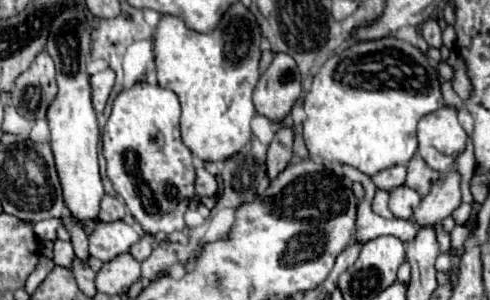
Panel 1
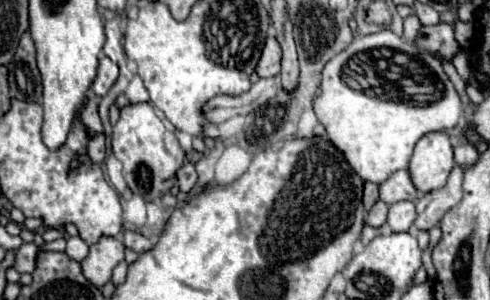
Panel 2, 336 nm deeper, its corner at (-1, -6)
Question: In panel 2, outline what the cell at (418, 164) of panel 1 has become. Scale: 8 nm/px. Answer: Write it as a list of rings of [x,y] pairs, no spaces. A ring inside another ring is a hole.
[[[408,170],[394,172],[386,182],[380,184],[380,200],[384,200],[388,206],[400,200],[416,200],[418,190],[410,180]]]

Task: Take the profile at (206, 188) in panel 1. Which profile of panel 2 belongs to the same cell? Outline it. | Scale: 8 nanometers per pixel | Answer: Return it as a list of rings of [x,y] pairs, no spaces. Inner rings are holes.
[[[186,162],[186,164],[176,172],[176,176],[178,176],[178,186],[180,186],[182,192],[190,192],[190,190],[196,186],[196,182],[198,182],[196,168],[194,168],[190,162]]]

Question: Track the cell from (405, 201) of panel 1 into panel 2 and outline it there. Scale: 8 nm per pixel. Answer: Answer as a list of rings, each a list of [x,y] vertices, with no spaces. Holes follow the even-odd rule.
[[[396,202],[390,206],[388,212],[388,226],[392,228],[392,232],[408,232],[410,226],[414,224],[416,218],[416,210],[414,210],[414,202]]]

